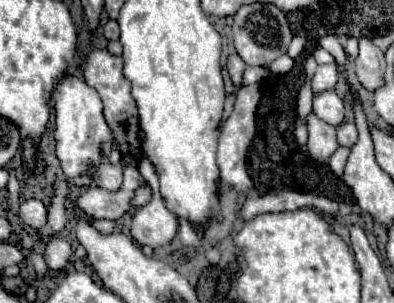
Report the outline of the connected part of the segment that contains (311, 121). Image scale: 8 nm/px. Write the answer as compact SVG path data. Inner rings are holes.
M309 115L307 129L309 129L309 143L307 143L309 155L317 161L329 161L331 155L339 149L335 127L317 119L317 115Z

